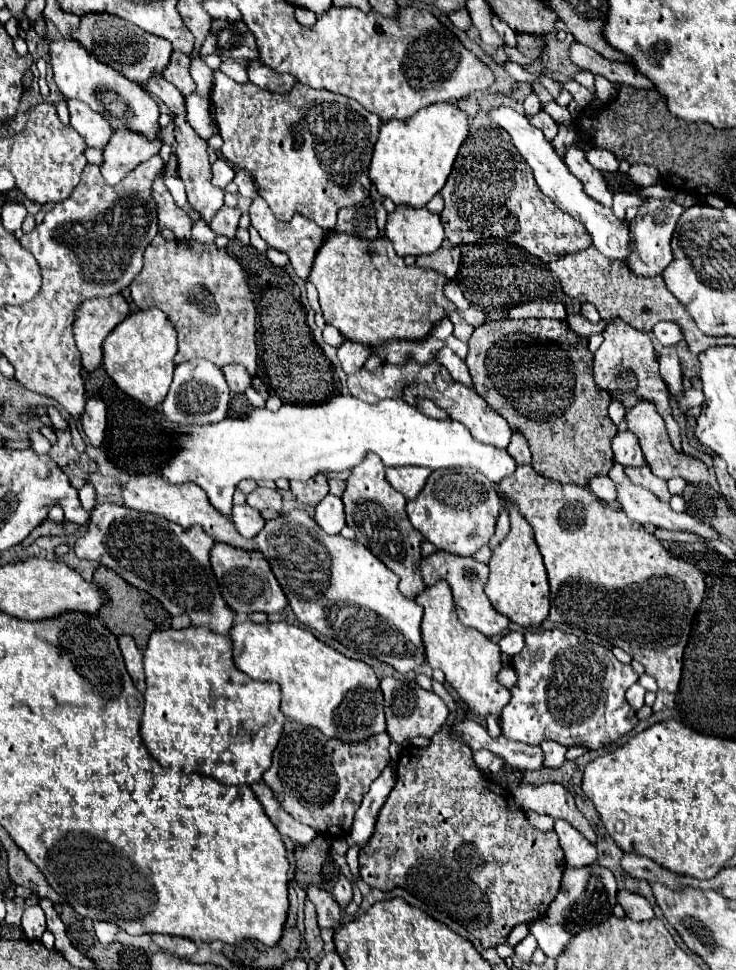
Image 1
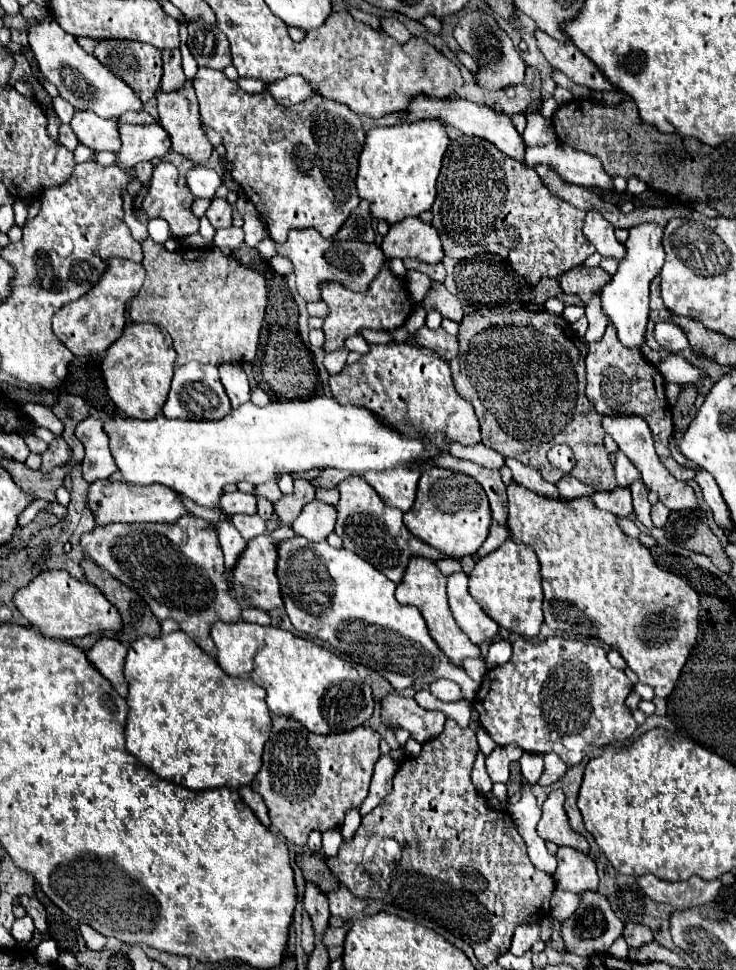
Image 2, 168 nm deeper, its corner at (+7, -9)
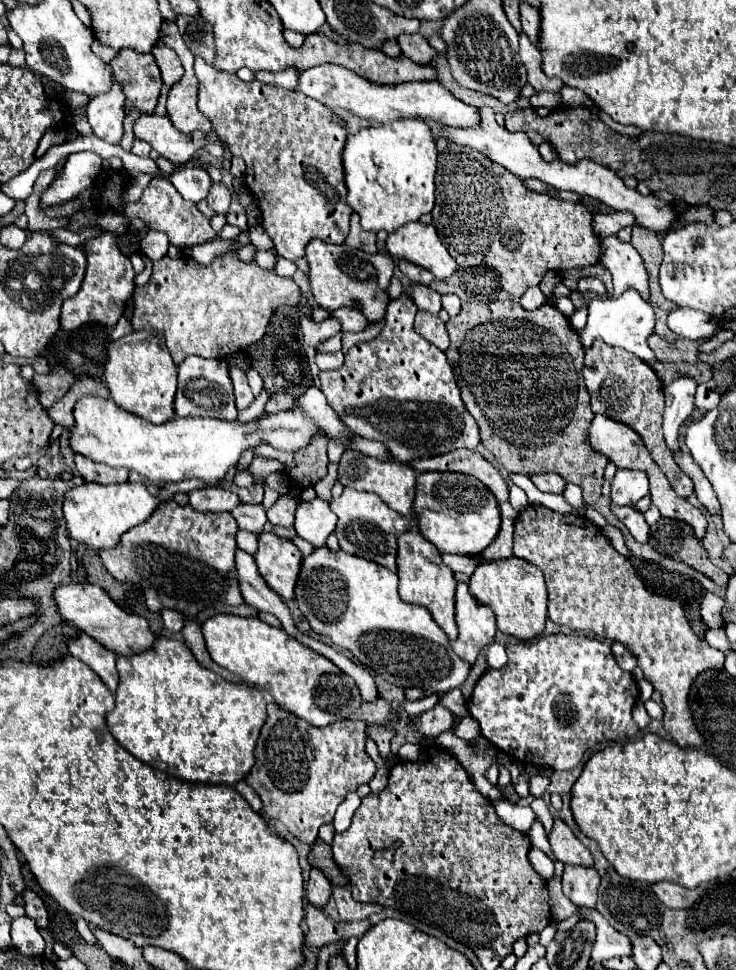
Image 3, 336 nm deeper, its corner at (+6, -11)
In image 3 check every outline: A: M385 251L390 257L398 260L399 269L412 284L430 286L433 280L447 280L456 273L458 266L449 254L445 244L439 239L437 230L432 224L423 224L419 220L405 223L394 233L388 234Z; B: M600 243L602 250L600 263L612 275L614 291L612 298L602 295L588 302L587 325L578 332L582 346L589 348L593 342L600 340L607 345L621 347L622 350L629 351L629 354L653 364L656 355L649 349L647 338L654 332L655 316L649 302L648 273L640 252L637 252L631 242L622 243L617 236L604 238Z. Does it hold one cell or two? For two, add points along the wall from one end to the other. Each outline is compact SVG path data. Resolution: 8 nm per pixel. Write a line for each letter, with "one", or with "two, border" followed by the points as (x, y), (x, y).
A: two, border (398, 260), (405, 258), (422, 266), (436, 279)
B: two, border (612, 298), (619, 296), (631, 287), (648, 302)

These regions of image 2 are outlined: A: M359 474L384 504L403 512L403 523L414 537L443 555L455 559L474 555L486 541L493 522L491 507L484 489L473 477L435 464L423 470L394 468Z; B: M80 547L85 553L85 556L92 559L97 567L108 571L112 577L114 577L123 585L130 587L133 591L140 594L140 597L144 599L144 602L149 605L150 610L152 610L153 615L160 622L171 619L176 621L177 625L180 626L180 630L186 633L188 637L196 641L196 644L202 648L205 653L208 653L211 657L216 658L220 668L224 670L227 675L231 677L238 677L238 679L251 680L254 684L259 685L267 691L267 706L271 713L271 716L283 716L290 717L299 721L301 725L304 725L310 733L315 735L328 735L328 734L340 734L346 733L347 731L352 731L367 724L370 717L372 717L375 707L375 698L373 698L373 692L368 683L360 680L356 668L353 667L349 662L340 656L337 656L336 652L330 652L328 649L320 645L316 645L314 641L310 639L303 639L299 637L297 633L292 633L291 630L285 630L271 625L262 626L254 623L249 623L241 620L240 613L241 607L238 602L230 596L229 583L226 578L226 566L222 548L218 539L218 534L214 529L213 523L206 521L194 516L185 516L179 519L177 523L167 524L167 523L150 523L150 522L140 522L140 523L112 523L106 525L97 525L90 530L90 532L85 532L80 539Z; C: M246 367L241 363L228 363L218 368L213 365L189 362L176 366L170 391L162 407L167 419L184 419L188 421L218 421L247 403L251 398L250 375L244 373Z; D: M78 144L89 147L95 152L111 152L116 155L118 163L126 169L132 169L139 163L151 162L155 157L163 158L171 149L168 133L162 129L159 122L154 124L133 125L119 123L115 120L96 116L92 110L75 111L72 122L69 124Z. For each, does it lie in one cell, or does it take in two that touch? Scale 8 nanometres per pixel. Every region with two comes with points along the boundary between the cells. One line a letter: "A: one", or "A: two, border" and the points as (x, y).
A: two, border (421, 470), (417, 480), (414, 500), (411, 507), (403, 512)
B: two, border (241, 620), (235, 622), (217, 620), (210, 627), (209, 635), (216, 649), (216, 657)
C: two, border (217, 368), (219, 380), (232, 408)
D: two, border (119, 123), (117, 129), (120, 146), (115, 154)

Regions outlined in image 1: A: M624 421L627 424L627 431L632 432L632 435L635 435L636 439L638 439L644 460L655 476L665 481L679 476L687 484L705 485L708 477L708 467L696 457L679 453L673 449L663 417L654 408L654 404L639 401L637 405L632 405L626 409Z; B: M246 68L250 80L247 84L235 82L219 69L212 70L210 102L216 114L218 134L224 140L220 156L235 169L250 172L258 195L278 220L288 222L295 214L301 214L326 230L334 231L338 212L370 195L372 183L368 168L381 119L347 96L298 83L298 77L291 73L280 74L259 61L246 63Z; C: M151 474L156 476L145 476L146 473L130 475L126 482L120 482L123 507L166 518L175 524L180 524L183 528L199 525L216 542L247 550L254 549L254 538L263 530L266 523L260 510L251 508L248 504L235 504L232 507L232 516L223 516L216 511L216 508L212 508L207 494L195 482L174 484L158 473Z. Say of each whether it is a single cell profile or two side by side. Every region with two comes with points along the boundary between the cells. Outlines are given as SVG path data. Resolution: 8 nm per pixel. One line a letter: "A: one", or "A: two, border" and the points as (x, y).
A: one
B: two, border (250, 81), (261, 88), (279, 94), (285, 94), (298, 83)
C: two, border (230, 517), (240, 535), (253, 539)

